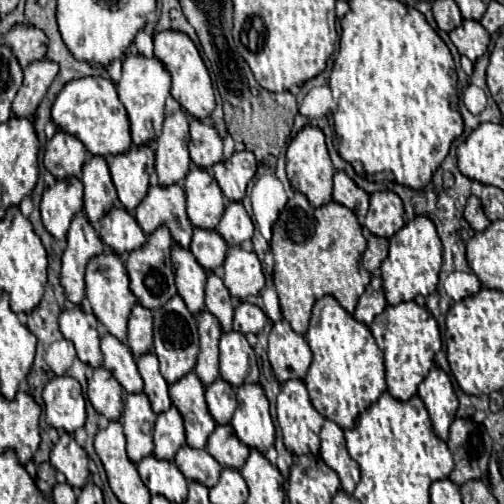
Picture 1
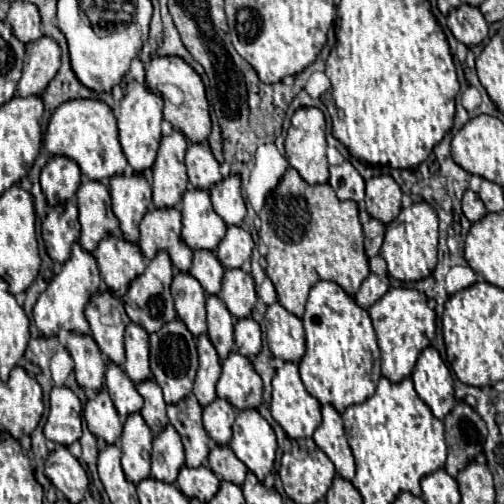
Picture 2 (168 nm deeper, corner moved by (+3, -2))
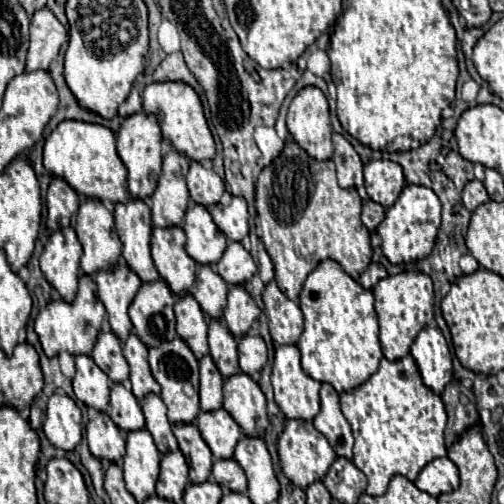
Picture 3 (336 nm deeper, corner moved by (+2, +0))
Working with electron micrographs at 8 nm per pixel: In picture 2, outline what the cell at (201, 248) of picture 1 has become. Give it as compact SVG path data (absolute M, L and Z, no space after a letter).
M195 251L193 253L193 265L189 271L205 289L207 295L217 295L223 281L223 267L217 263L215 253L211 251Z

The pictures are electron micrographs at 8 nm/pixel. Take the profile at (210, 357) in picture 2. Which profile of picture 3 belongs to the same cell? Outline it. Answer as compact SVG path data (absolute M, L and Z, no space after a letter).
M210 355L200 359L200 409L220 409L222 407L222 375L214 365Z

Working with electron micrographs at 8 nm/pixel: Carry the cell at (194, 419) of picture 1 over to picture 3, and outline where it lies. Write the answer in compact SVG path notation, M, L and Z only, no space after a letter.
M174 423L174 435L178 439L180 451L184 453L190 467L190 481L202 483L210 477L212 471L212 451L202 439L198 427L194 423Z

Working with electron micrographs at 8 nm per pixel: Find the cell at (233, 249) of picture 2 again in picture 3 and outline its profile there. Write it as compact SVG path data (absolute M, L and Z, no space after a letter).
M228 241L228 247L214 269L226 283L236 285L248 281L256 273L256 263L240 241Z

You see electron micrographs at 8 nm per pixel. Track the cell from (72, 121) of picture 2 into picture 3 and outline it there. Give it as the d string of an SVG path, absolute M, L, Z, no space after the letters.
M66 119L46 137L44 165L52 175L62 177L80 195L92 199L108 199L112 203L126 201L126 167L116 153L116 139L112 129L102 123L86 123L76 119Z

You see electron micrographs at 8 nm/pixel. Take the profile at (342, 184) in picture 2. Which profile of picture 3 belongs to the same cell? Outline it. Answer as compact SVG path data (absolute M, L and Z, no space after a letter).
M338 133L332 135L332 143L334 143L332 161L336 163L336 171L338 171L338 185L342 185L342 189L362 187L364 185L362 161L354 151L354 147Z

